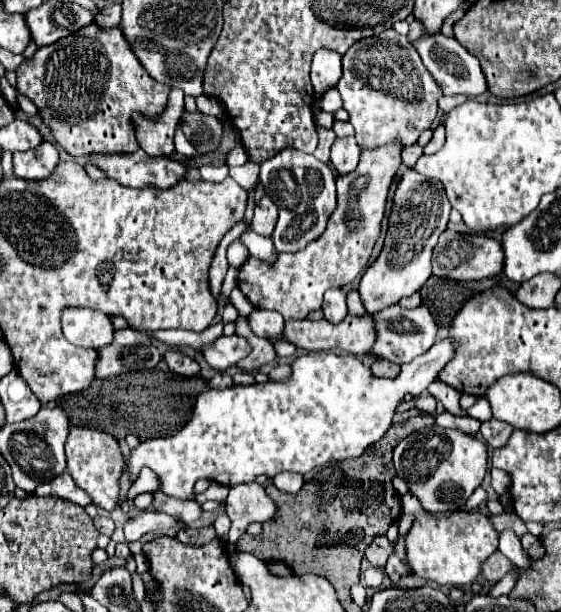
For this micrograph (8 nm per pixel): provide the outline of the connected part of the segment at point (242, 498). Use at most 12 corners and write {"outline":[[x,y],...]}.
{"outline":[[259,483],[229,489],[225,511],[235,529],[277,511]]}

